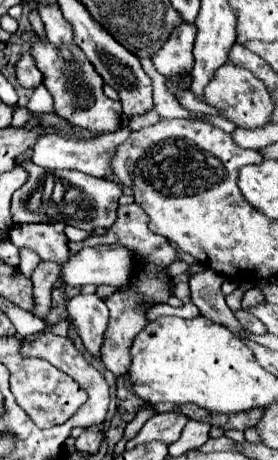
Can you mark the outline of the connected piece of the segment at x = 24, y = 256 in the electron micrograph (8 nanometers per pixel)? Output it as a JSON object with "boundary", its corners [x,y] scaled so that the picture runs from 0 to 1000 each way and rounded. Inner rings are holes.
{"boundary":[[[94,539],[72,543],[72,574],[65,574],[65,583],[72,583],[72,591],[86,600],[108,604],[115,600],[115,587],[137,578],[137,570],[144,570],[144,557],[129,557],[129,548],[94,543]]]}

